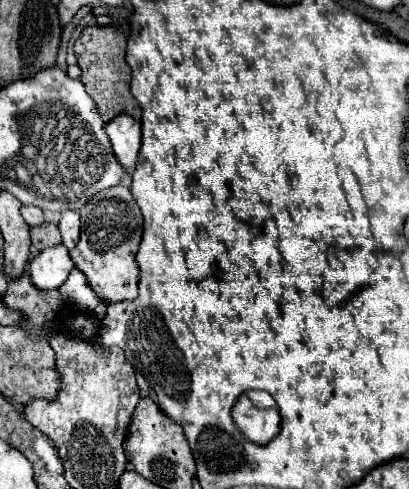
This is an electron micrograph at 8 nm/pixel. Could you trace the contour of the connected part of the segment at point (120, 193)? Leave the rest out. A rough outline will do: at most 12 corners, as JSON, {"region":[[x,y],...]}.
{"region":[[116,185],[80,207],[74,265],[102,301],[138,295],[142,213]]}

